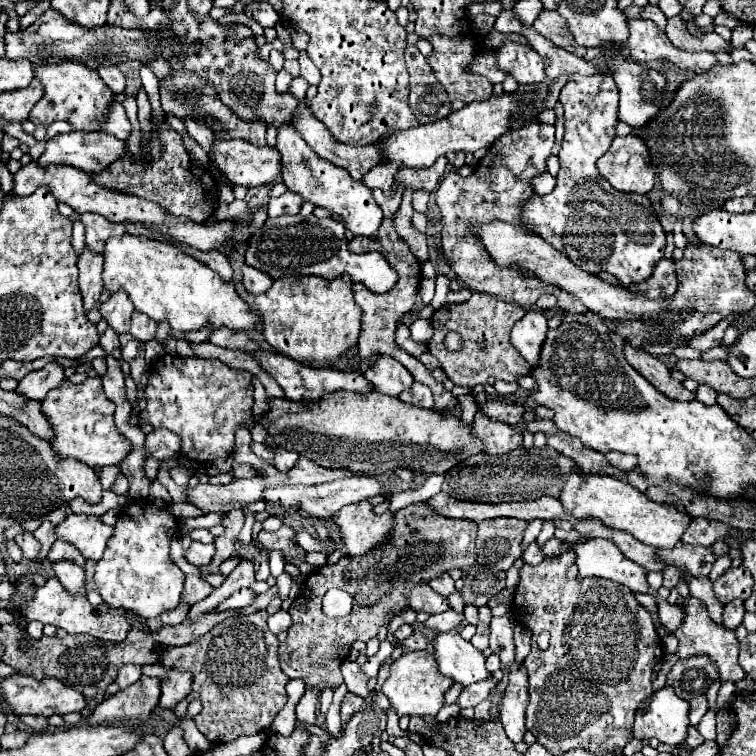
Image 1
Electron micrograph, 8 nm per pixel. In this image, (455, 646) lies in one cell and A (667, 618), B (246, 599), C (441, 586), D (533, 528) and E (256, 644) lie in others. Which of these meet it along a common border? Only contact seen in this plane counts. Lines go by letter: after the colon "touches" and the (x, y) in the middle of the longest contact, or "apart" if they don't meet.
A: apart
B: apart
C: apart
D: apart
E: apart

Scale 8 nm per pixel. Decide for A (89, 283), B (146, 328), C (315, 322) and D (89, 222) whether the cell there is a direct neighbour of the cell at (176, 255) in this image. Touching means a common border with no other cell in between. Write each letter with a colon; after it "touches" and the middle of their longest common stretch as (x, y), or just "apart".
A: touches (102, 271)
B: touches (145, 314)
C: touches (255, 313)
D: touches (109, 237)

